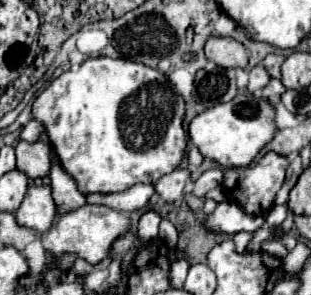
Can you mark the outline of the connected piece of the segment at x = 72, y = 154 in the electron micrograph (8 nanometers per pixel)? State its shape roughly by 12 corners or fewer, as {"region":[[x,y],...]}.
{"region":[[86,59],[32,103],[82,195],[154,185],[184,99],[136,61]]}

